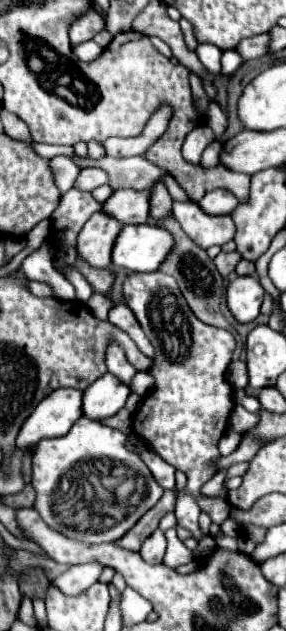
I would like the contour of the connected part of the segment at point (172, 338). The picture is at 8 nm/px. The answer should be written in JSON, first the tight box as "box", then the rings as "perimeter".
{"box":[123,273,235,542],"perimeter":[[[129,273],[129,277],[123,283],[125,303],[135,311],[135,317],[139,317],[139,323],[149,337],[149,341],[155,347],[155,367],[149,371],[155,377],[155,389],[143,399],[141,407],[133,415],[133,431],[137,437],[147,441],[155,453],[165,459],[169,465],[185,471],[187,485],[185,491],[180,492],[176,499],[175,516],[178,526],[181,526],[192,533],[192,536],[199,542],[204,538],[199,527],[199,516],[201,510],[195,501],[197,495],[201,495],[201,487],[207,479],[213,477],[213,461],[219,457],[219,451],[215,443],[219,441],[219,435],[227,431],[229,413],[233,409],[233,389],[225,381],[227,365],[231,363],[231,355],[235,349],[235,339],[229,331],[211,327],[201,323],[193,311],[189,309],[187,301],[183,299],[177,283],[173,277],[159,273]]]}

